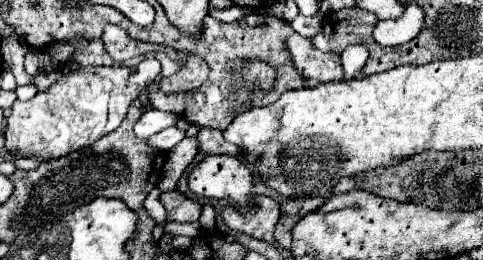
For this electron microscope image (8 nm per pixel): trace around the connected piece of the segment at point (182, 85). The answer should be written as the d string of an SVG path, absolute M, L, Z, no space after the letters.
M188 56L184 66L170 78L162 78L160 90L164 94L178 94L178 92L192 92L196 90L210 74L206 62L200 56Z

